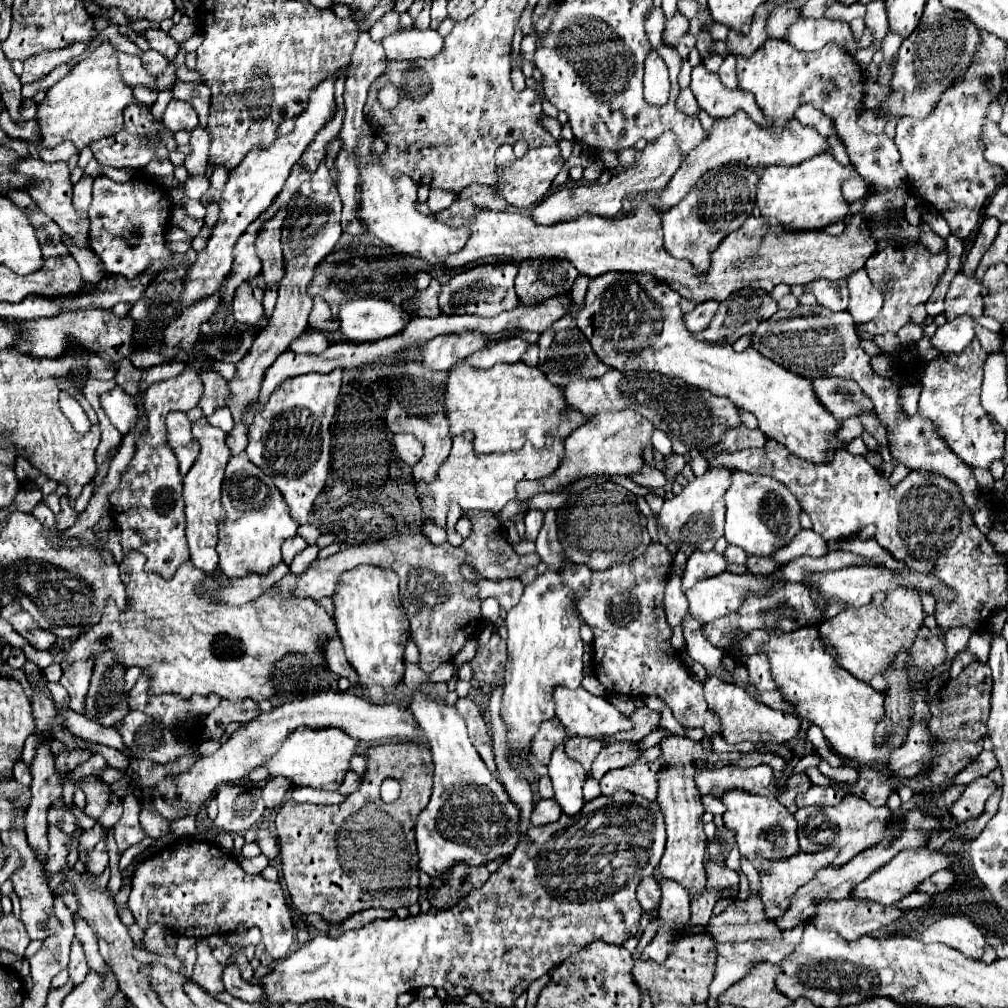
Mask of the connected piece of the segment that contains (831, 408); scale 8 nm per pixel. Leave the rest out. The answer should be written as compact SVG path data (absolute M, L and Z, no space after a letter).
M819 377L813 381L813 389L825 409L837 419L849 419L861 413L875 413L873 403L855 381L837 377Z

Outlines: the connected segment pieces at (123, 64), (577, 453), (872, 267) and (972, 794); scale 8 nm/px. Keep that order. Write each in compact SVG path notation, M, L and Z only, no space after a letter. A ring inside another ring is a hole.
M117 51L117 61L119 61L119 73L125 85L135 87L138 84L145 84L156 88L155 77L147 73L147 70L141 65L141 58L129 53Z
M629 409L595 415L565 439L565 457L561 459L555 473L539 481L521 481L517 485L517 501L525 505L537 493L555 493L561 487L583 477L637 473L643 467L643 447L651 443L651 433L653 423Z
M917 245L917 247L897 247L897 249L883 249L883 251L877 251L865 265L865 271L869 275L869 279L873 281L873 285L877 285L883 295L885 295L885 303L883 303L883 309L879 313L877 319L857 327L857 329L863 329L867 333L873 333L873 335L881 335L881 333L897 333L903 325L909 323L909 315L911 311L919 305L919 303L925 303L929 299L929 295L933 293L933 287L937 285L937 279L943 275L947 267L947 253L939 253L939 255L933 255L931 251L927 251L923 245ZM885 275L893 275L895 279L891 281L889 287L885 287Z
M979 777L977 781L969 783L961 799L951 807L951 817L959 823L979 817L985 811L985 803L995 793L995 789L997 785L989 777Z

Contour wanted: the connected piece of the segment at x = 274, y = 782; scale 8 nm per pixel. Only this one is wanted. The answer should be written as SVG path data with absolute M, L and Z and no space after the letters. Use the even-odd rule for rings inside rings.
M271 777L267 785L263 787L263 799L265 805L271 809L275 805L283 803L283 797L287 791L293 789L293 781L285 781L285 777Z

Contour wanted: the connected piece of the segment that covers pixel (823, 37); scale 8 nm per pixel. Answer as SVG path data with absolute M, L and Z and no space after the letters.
M825 17L795 21L785 41L789 41L799 51L817 51L827 43L835 43L849 55L857 53L857 41L849 29L849 23L831 21Z

